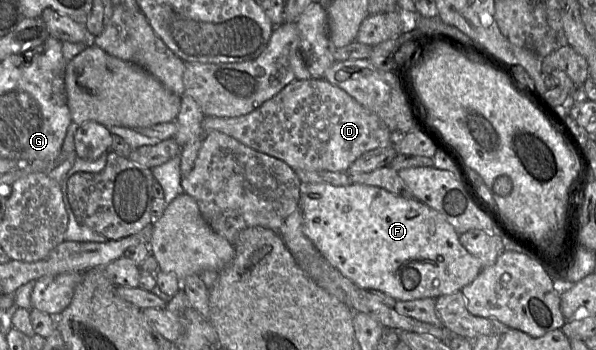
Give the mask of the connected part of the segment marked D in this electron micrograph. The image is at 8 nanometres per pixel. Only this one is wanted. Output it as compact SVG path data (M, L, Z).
M325 79L295 80L249 114L204 116L204 132L218 131L284 161L294 170L347 172L363 153L393 144L394 135L373 113Z

